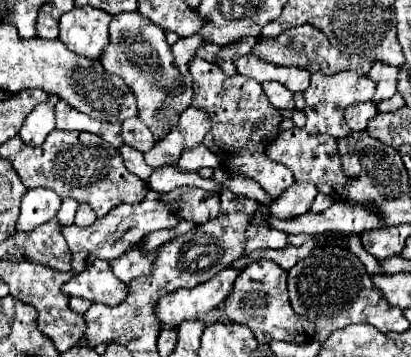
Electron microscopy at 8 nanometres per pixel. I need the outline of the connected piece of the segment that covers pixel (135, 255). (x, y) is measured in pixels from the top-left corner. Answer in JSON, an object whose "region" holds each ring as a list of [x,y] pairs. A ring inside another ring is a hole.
{"region":[[[134,245],[122,257],[110,261],[110,267],[112,267],[114,275],[120,277],[120,281],[130,283],[136,277],[148,275],[152,271],[152,261],[154,261],[154,253],[142,255],[138,245]]]}

